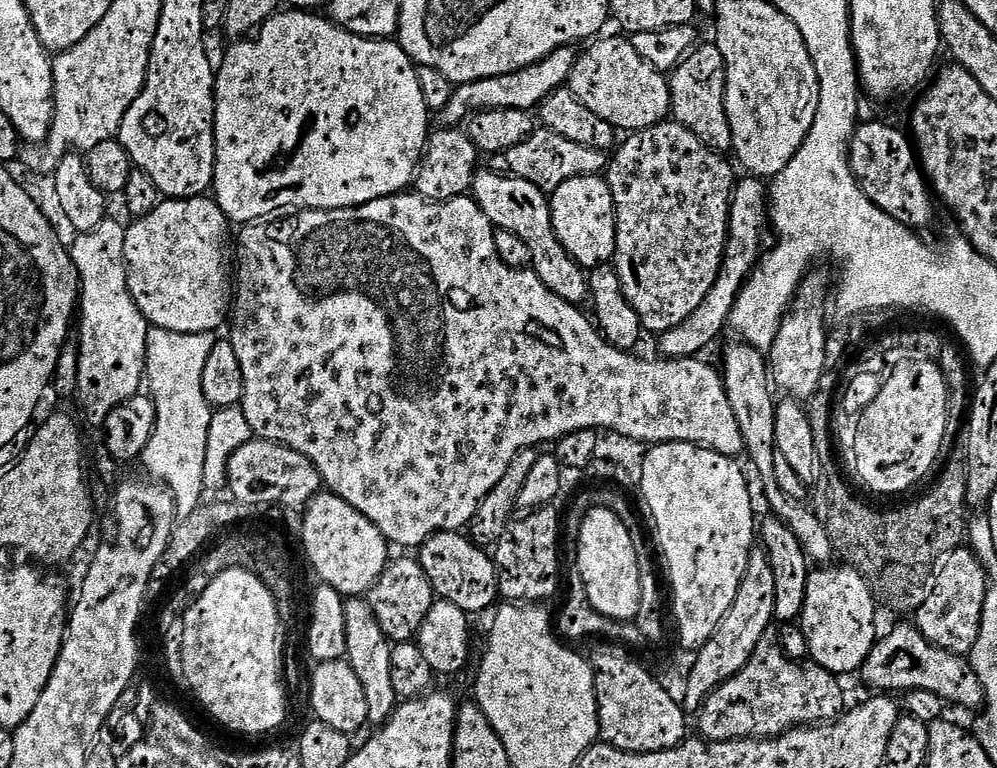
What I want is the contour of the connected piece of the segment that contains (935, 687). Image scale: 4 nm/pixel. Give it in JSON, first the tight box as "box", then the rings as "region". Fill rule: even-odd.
{"box":[858,623,979,702],"region":[[[915,623],[913,624],[896,624],[892,629],[889,630],[888,633],[881,635],[874,647],[870,650],[870,654],[866,658],[863,666],[861,666],[860,671],[858,673],[859,679],[862,678],[866,683],[869,684],[870,687],[876,688],[872,690],[879,690],[884,694],[897,694],[896,692],[908,692],[911,688],[921,688],[924,692],[933,692],[934,695],[940,696],[940,700],[947,702],[951,696],[960,696],[960,692],[968,692],[968,684],[976,684],[979,682],[978,674],[974,669],[972,669],[971,663],[963,656],[957,656],[954,652],[948,652],[944,648],[939,648],[937,644],[931,644],[925,636],[920,632],[919,627]]]}

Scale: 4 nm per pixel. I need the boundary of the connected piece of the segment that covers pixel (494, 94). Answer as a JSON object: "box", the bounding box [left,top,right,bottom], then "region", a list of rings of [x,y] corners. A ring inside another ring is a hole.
{"box":[443,47,578,126],"region":[[[575,47],[556,48],[536,64],[526,66],[514,74],[502,74],[494,78],[471,80],[468,84],[453,87],[452,97],[444,104],[443,123],[456,126],[467,121],[473,112],[480,112],[486,108],[523,108],[525,110],[539,109],[541,101],[555,89],[567,85],[570,74],[576,65],[578,52]]]}

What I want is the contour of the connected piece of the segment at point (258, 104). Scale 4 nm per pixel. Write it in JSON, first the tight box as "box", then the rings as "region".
{"box":[214,10,430,226],"region":[[[285,10],[277,11],[275,14],[268,17],[263,24],[260,25],[258,31],[251,38],[240,38],[236,45],[229,50],[224,56],[224,61],[219,61],[218,71],[216,73],[216,86],[214,95],[216,98],[216,111],[214,113],[214,131],[216,133],[216,169],[214,170],[214,199],[219,204],[224,215],[229,221],[235,222],[237,225],[243,226],[249,220],[257,220],[259,216],[268,216],[275,213],[277,210],[288,210],[295,206],[297,209],[302,208],[349,208],[355,204],[365,204],[370,200],[377,200],[383,196],[394,196],[398,192],[405,191],[413,183],[416,175],[416,169],[420,166],[420,158],[424,155],[424,146],[428,143],[430,135],[430,127],[428,128],[428,104],[424,101],[424,88],[420,85],[421,73],[418,71],[417,65],[412,63],[412,60],[404,53],[404,49],[399,43],[392,38],[373,38],[370,36],[359,36],[353,32],[347,32],[345,28],[333,22],[331,19],[323,20],[320,14],[312,10]]]}

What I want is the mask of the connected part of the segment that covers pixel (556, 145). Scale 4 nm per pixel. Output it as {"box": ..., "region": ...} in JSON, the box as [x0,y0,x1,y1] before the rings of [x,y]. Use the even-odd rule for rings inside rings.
{"box":[491,130,609,194],"region":[[[537,130],[516,146],[510,146],[505,152],[495,153],[491,160],[491,167],[495,171],[534,182],[534,186],[541,188],[545,194],[551,194],[570,178],[603,173],[607,169],[609,157],[599,148],[587,148],[578,142],[570,142],[570,138],[562,138],[562,134]]]}

